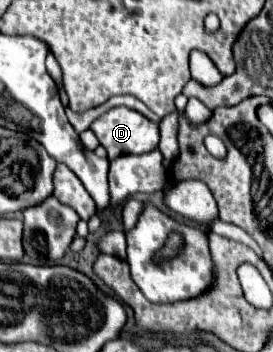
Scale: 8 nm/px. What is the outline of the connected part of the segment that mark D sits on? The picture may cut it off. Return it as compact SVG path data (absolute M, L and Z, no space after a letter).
M124 106L102 114L92 122L90 128L106 148L108 160L114 160L122 154L150 152L150 148L156 148L160 142L158 124Z

